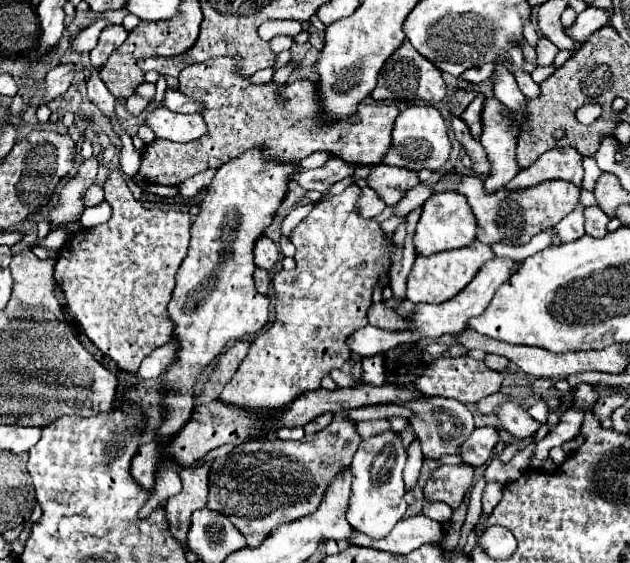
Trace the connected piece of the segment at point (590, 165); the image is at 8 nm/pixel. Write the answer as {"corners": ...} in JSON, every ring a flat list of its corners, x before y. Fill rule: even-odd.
{"corners":[[584,157,584,181,582,181,582,187,592,191,598,175,600,175,600,169,598,169,594,157]]}

